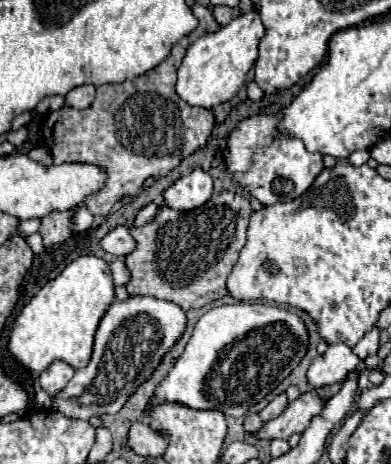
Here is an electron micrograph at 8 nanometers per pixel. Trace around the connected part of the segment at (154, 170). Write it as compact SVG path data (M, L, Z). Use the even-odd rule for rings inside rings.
M176 44L170 56L148 74L124 84L98 86L90 108L74 110L64 106L48 114L44 138L54 164L96 162L108 170L106 188L82 204L92 214L106 216L116 200L136 196L148 176L166 176L186 156L206 144L214 116L206 108L188 106L174 92L180 58L184 58L184 48Z

